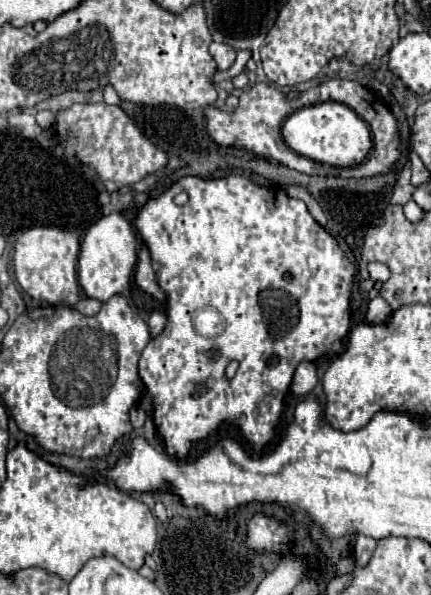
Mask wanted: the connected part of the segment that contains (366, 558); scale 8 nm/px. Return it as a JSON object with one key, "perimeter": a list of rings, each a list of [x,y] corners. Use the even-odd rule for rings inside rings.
{"perimeter":[[[364,534],[354,536],[352,546],[354,546],[354,562],[356,562],[356,566],[366,566],[370,562],[370,556],[372,556],[376,544],[378,544],[378,540],[372,538],[372,536],[364,536]]]}

